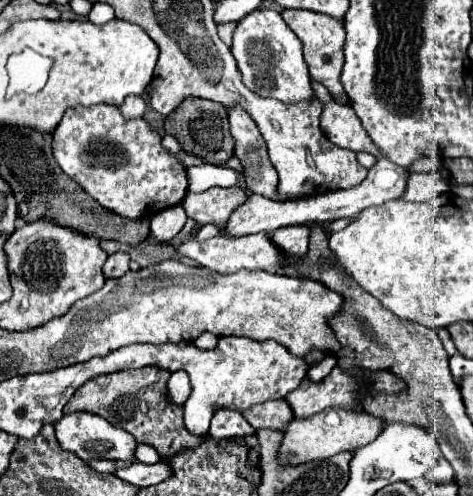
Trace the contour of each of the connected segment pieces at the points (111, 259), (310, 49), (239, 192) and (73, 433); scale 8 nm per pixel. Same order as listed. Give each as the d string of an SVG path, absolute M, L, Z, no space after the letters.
M114 252L112 256L108 256L108 260L104 264L106 278L126 274L128 272L128 264L130 264L130 254L126 254L126 252Z
M284 10L282 16L304 46L304 62L308 64L312 80L322 82L330 90L332 98L336 98L336 100L344 98L346 92L338 80L338 76L342 72L342 64L344 64L344 54L342 54L344 24L326 14L318 14L318 12L310 12L310 10Z
M212 188L206 192L186 192L182 198L182 208L186 216L196 220L198 224L216 224L218 228L226 226L230 214L246 202L248 194L244 188Z
M78 412L78 414L64 414L64 418L60 422L56 422L56 436L58 442L64 450L76 454L78 458L82 458L84 462L90 460L124 460L124 462L136 462L136 438L126 434L126 430L112 426L110 422L106 422L102 416L96 414L86 414L86 412Z

